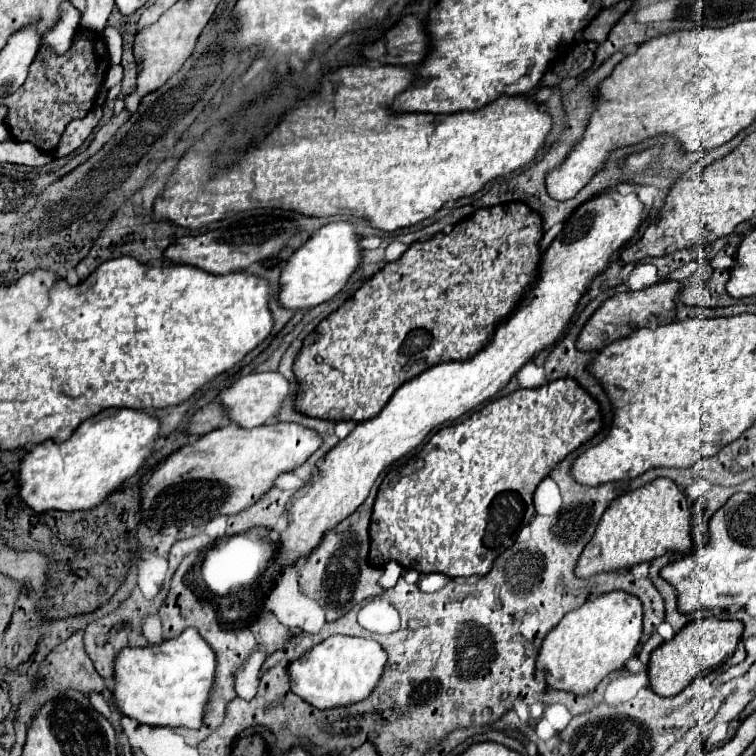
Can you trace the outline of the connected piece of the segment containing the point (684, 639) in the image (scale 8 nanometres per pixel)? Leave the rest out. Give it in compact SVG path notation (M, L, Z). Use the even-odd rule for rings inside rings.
M704 617L688 623L684 629L676 633L672 641L666 641L656 651L652 651L648 663L648 677L650 677L652 691L658 693L660 697L674 697L682 693L694 681L696 675L710 673L718 669L724 661L728 661L734 655L742 639L742 633L744 633L742 621Z

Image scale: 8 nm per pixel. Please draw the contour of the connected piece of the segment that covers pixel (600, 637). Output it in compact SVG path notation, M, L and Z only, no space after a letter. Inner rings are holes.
M612 591L606 595L600 595L596 599L588 599L582 607L568 611L564 619L546 635L536 665L546 665L546 683L554 689L568 691L574 695L588 695L596 689L596 685L608 677L614 671L620 671L626 667L628 659L636 655L636 647L642 637L642 601L630 593L624 591Z

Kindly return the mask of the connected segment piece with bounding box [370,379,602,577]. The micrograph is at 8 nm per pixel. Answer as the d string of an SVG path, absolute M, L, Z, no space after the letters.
M574 379L550 381L538 389L518 389L484 405L466 421L442 427L410 461L390 469L384 477L370 521L370 561L376 567L396 561L418 573L446 573L450 577L486 575L490 571L490 549L502 553L512 547L518 531L534 519L534 491L540 481L566 455L590 441L600 427L598 401L588 397Z

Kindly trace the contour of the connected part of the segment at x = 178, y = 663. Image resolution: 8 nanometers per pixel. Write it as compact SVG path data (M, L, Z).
M188 627L176 639L158 645L124 649L116 657L114 701L120 711L146 725L198 729L210 703L218 659L202 635Z

